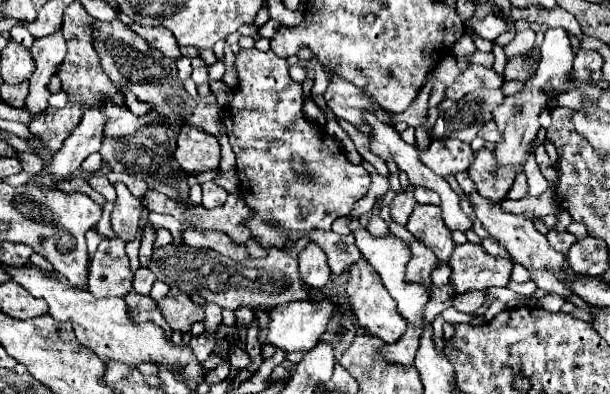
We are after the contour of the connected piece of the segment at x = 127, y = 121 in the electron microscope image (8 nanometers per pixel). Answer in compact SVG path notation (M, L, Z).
M104 104L100 110L106 114L104 136L102 136L104 140L106 138L122 138L122 134L134 134L134 130L138 130L142 126L160 122L156 112L148 114L148 116L136 116L126 106L114 106L114 104Z

